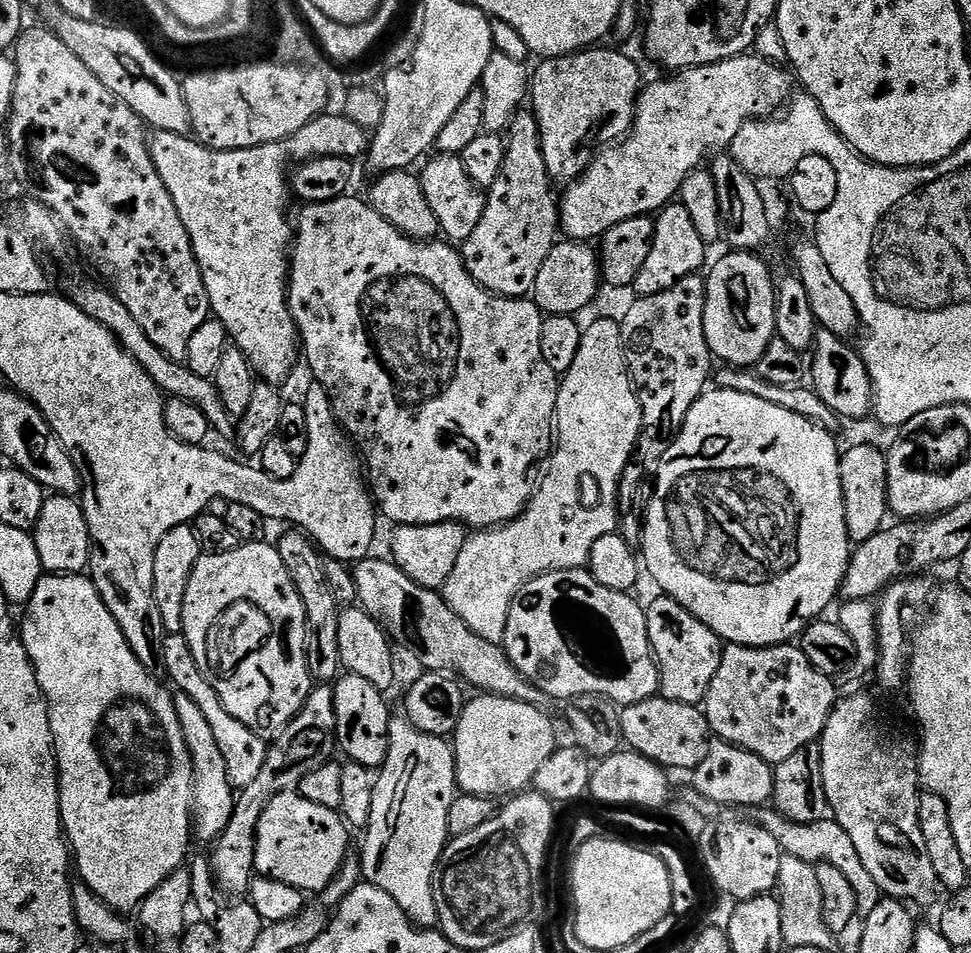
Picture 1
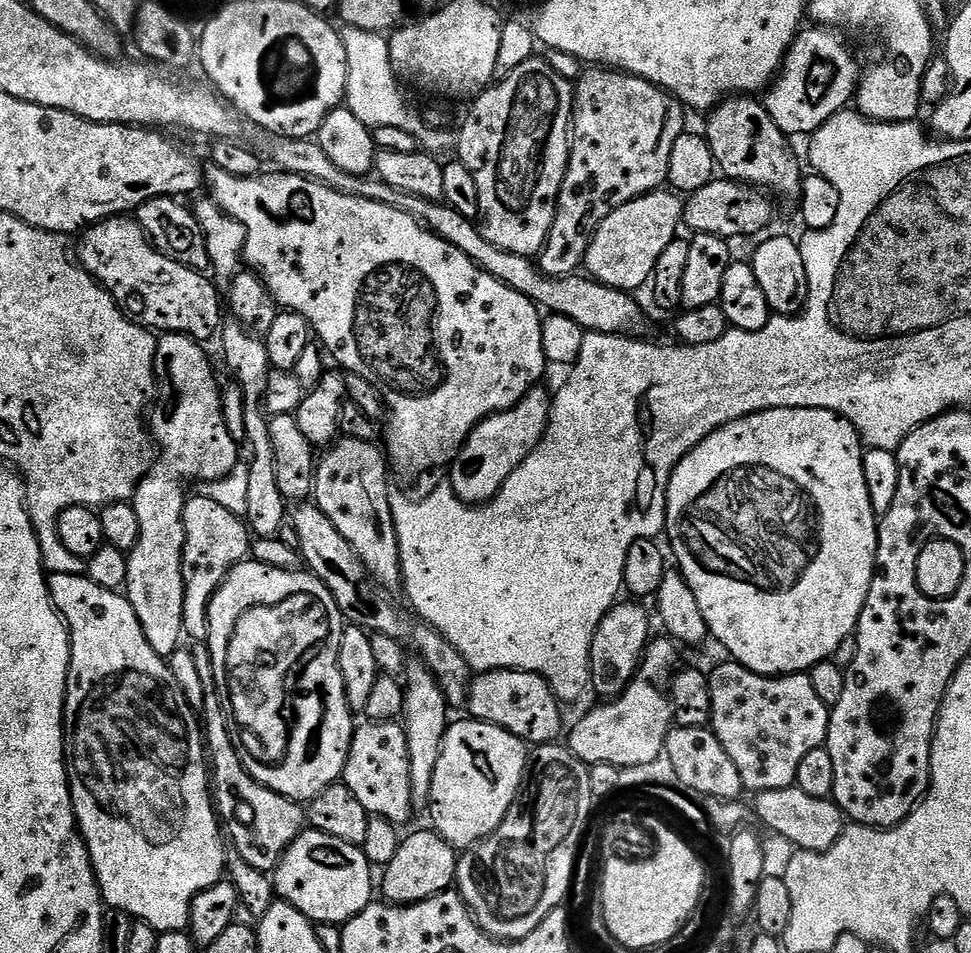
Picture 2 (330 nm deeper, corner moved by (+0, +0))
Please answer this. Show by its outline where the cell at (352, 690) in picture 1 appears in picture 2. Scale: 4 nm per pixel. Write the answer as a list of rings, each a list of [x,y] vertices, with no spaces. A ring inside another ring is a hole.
[[[364,722],[352,734],[352,745],[342,782],[362,802],[369,817],[380,817],[403,826],[414,815],[408,761],[408,739],[400,722]]]

